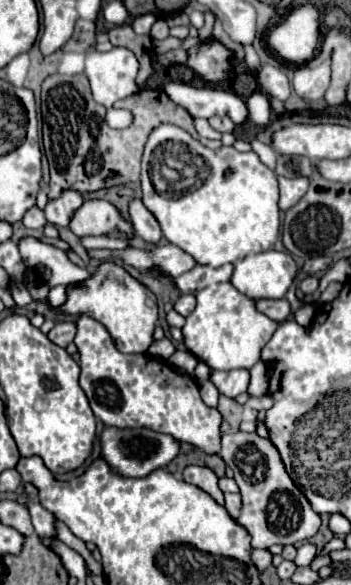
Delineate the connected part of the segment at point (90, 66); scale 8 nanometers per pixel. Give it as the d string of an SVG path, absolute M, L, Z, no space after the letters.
M113 48L109 52L93 50L85 56L85 76L91 82L93 100L105 108L139 90L135 84L137 70L139 62L127 48Z

